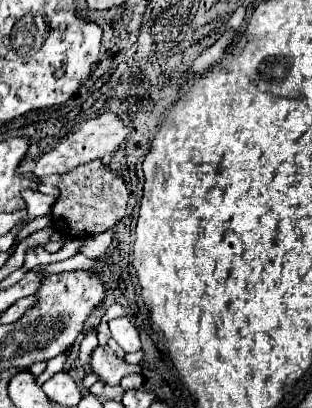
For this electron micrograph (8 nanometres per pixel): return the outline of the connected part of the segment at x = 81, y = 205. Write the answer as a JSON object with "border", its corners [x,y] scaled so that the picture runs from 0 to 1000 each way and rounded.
{"border":[[[324,395],[272,400],[208,429],[151,429],[131,439],[138,449],[163,449],[196,463],[189,488],[170,502],[170,561],[202,571],[208,581],[234,586],[272,586],[311,571],[349,566],[381,537],[401,532],[407,483],[413,468],[394,449],[394,439],[349,419]]]}

